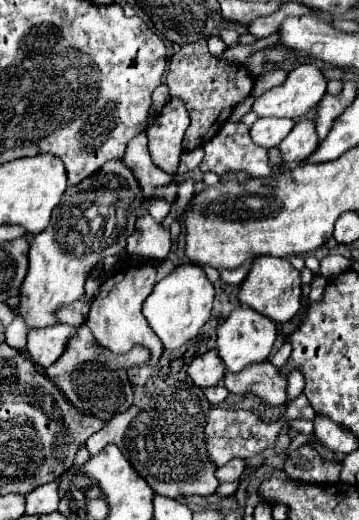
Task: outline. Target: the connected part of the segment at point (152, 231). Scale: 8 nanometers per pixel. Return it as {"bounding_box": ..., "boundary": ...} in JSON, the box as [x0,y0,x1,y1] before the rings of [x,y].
{"bounding_box":[127,214,171,260],"boundary":[[[149,214],[141,216],[135,224],[135,232],[127,240],[127,252],[149,260],[165,260],[171,248],[169,228],[155,222]]]}

